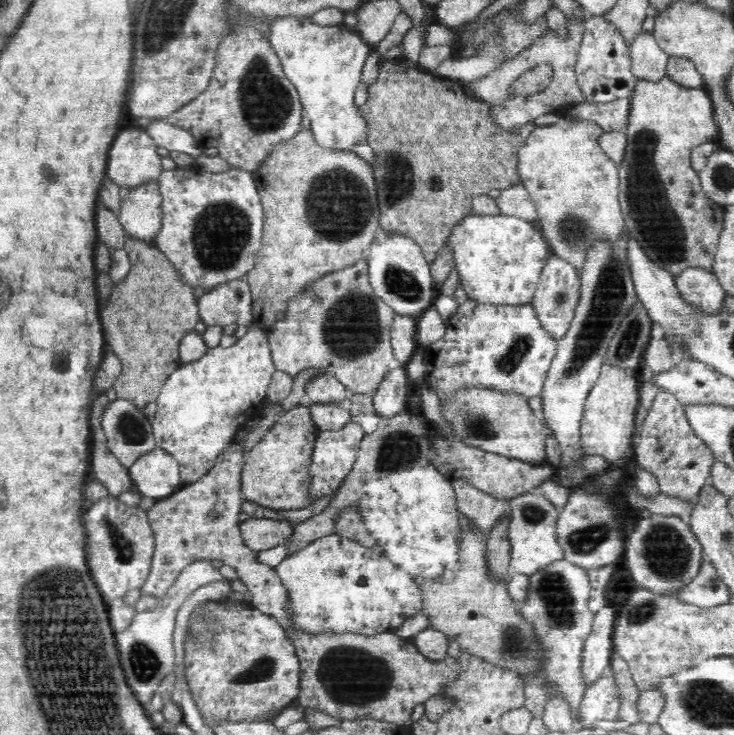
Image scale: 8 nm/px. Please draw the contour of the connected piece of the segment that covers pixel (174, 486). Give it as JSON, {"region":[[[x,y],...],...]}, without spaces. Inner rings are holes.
{"region":[[[158,447],[132,464],[129,475],[142,497],[156,500],[166,499],[182,486],[179,464]]]}

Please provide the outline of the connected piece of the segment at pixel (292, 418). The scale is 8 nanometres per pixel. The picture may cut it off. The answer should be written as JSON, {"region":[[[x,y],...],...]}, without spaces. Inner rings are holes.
{"region":[[[301,405],[292,408],[289,412],[285,412],[285,414],[281,417],[281,420],[278,423],[274,423],[274,427],[270,428],[270,431],[261,439],[261,442],[258,442],[252,450],[250,450],[249,454],[246,456],[245,464],[242,466],[242,480],[241,480],[241,491],[246,501],[252,501],[259,506],[276,510],[278,512],[284,512],[288,510],[299,510],[307,508],[312,502],[314,502],[313,498],[311,498],[311,492],[309,492],[311,485],[311,476],[309,475],[309,464],[311,461],[312,454],[314,452],[314,446],[318,436],[321,434],[321,430],[314,424],[311,418],[311,413],[308,407],[304,407]]]}

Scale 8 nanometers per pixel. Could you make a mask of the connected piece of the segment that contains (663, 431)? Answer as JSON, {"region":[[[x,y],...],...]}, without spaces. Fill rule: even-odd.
{"region":[[[660,391],[647,412],[644,424],[638,430],[633,456],[642,470],[656,476],[662,494],[687,501],[698,495],[702,486],[708,483],[715,458],[713,451],[696,436],[684,408],[676,396]]]}

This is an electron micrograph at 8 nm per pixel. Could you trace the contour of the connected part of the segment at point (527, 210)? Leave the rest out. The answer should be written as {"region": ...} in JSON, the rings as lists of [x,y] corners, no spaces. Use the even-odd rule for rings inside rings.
{"region":[[[521,182],[504,188],[495,201],[502,216],[515,216],[531,223],[538,218],[536,205]]]}

